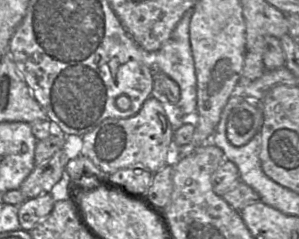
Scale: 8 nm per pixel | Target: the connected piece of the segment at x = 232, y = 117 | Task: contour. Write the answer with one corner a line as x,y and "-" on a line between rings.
262,99
258,102
244,100
231,111
226,123
226,136
234,146
248,143
259,133
263,124

